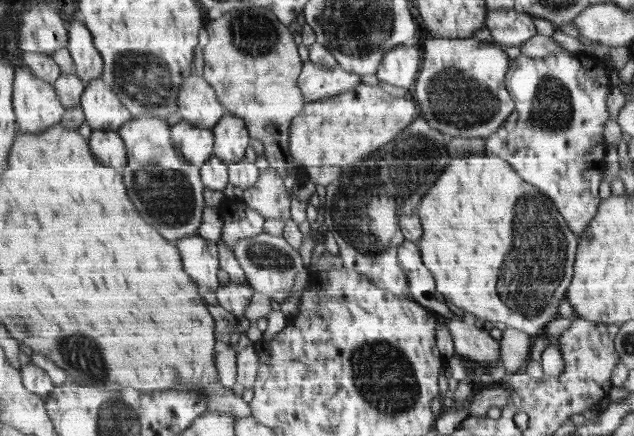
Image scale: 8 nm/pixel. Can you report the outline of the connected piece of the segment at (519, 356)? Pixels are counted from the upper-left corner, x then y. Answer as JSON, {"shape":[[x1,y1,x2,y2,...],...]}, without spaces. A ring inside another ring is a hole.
{"shape":[[510,328,502,333,501,357,506,368,506,374,515,375,527,370,531,364,531,347,533,347,533,334,519,329]]}

